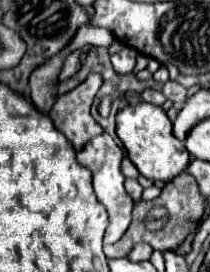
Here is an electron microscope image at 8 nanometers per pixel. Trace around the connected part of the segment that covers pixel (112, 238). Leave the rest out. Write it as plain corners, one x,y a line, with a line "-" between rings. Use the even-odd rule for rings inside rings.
102,132
100,136
92,138
92,142
88,142
88,146
84,146
78,152
78,162
84,164
86,168
90,168
92,176
94,176
94,192
98,196
98,200
106,206
108,216
110,216
110,224
106,228
106,236
104,236
104,244
114,244
122,238
122,234
128,230
130,220
132,220
132,198
126,194
124,190
124,176
122,176
122,158
124,152
122,148
110,138
108,132

